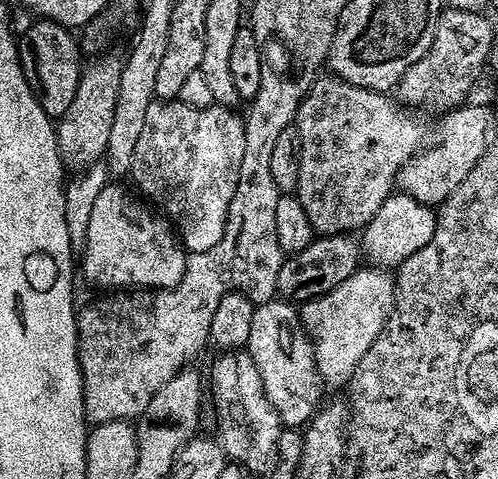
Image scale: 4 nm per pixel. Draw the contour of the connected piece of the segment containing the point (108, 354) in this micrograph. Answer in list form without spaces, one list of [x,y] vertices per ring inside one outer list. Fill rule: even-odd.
[[[271,61],[264,62],[263,76],[261,77],[261,89],[257,89],[254,99],[250,100],[251,112],[245,115],[245,157],[241,157],[241,169],[237,177],[237,189],[233,193],[233,201],[229,201],[229,213],[227,224],[223,230],[223,236],[211,249],[205,249],[205,253],[190,253],[187,255],[187,268],[181,277],[181,281],[170,289],[115,289],[110,293],[103,293],[100,299],[95,299],[87,308],[80,310],[77,315],[79,324],[79,368],[83,374],[83,413],[92,424],[108,423],[114,419],[126,419],[135,421],[147,410],[149,401],[161,389],[161,385],[168,383],[178,371],[184,370],[187,363],[203,346],[208,346],[211,338],[211,322],[213,313],[217,313],[217,305],[221,305],[221,297],[225,297],[230,291],[242,291],[251,296],[251,302],[270,303],[277,295],[277,273],[281,273],[281,267],[285,258],[281,245],[277,241],[277,201],[280,191],[277,189],[277,181],[273,181],[273,169],[269,169],[269,161],[273,157],[273,144],[285,128],[292,126],[295,121],[295,112],[299,109],[299,101],[303,98],[308,87],[313,82],[312,76],[307,75],[275,75],[275,67]]]

